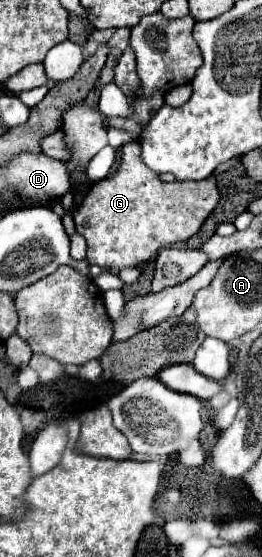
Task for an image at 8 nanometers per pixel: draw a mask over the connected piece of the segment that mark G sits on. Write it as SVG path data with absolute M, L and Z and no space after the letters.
M131 141L121 147L121 165L115 175L97 181L79 209L71 207L71 195L65 195L61 203L73 215L77 231L87 239L87 261L103 269L123 269L137 267L155 257L159 249L193 237L219 203L219 191L215 177L163 183L143 163L141 145Z

